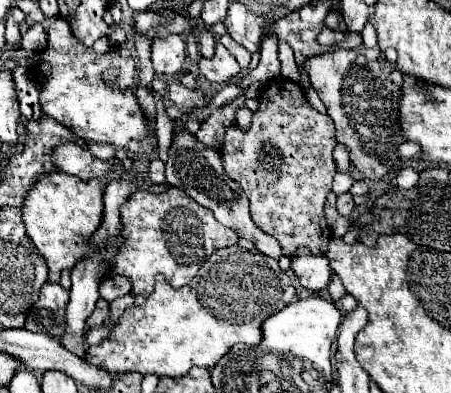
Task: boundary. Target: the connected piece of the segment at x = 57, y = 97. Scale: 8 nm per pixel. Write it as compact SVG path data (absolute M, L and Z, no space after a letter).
M54 19L48 29L48 49L41 51L40 55L41 60L35 66L38 71L36 78L39 84L40 77L40 105L46 115L66 125L84 141L108 143L132 153L156 155L156 129L148 125L136 99L136 61L128 49L114 47L104 55L96 55L72 35L66 19Z

